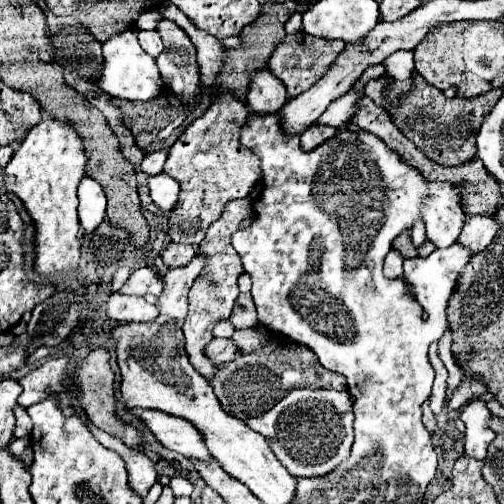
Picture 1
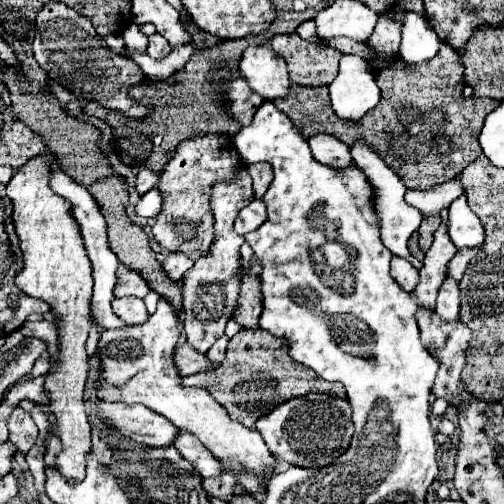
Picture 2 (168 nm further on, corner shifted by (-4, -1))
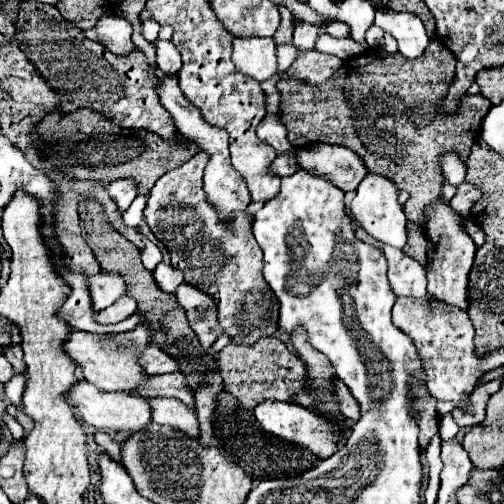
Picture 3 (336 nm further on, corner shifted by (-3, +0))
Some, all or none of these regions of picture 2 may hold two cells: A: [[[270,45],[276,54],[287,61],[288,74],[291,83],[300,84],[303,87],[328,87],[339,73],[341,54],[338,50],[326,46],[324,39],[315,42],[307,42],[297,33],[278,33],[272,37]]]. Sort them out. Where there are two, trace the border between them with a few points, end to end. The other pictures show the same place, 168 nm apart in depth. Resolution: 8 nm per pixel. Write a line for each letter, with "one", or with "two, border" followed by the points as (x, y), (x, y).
A: one

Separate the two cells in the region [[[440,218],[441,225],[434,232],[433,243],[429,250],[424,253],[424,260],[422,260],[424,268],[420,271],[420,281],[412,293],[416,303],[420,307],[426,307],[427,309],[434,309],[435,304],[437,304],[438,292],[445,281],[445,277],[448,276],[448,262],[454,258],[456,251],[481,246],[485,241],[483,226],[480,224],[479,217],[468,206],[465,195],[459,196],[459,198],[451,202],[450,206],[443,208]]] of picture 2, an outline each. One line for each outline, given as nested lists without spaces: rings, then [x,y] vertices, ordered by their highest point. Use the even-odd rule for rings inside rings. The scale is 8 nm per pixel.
[[[459,196],[448,206],[448,234],[457,249],[478,247],[485,241],[479,217],[468,206],[467,197]]]
[[[448,207],[440,213],[441,225],[434,232],[433,243],[424,253],[423,269],[420,271],[420,281],[412,293],[420,307],[434,309],[438,292],[448,276],[448,262],[454,258],[458,249],[448,234]]]

